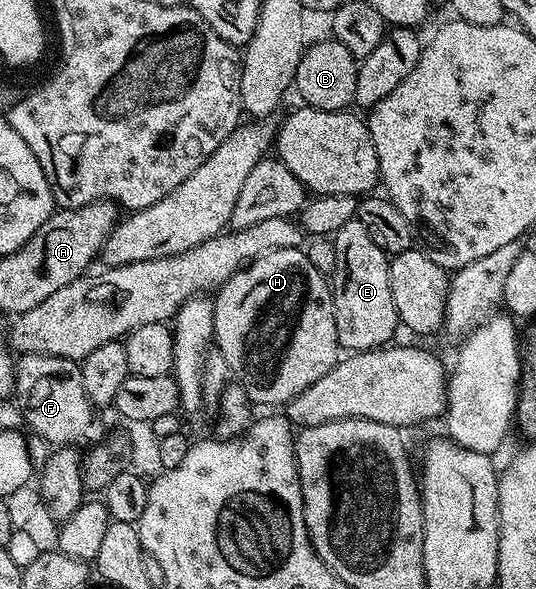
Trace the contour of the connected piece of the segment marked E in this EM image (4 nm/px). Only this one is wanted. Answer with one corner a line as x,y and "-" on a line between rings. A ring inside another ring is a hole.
356,219
343,223
343,227
332,234
331,240
335,247
331,288
338,346
342,350
358,353
388,346
399,330
395,299
391,299
390,254
382,251
379,243
367,235
367,227

